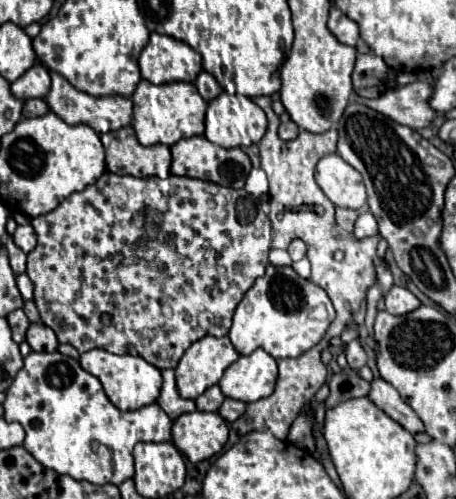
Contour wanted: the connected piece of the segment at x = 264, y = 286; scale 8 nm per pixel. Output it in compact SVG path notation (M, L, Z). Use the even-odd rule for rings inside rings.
M269 265L267 273L255 281L255 285L245 293L245 297L237 305L229 339L241 355L249 355L255 349L265 349L275 359L299 357L323 339L333 319L335 309L321 287L317 287L309 279L301 279L291 267ZM319 305L323 305L327 311L327 317L323 319L311 317L311 313Z

